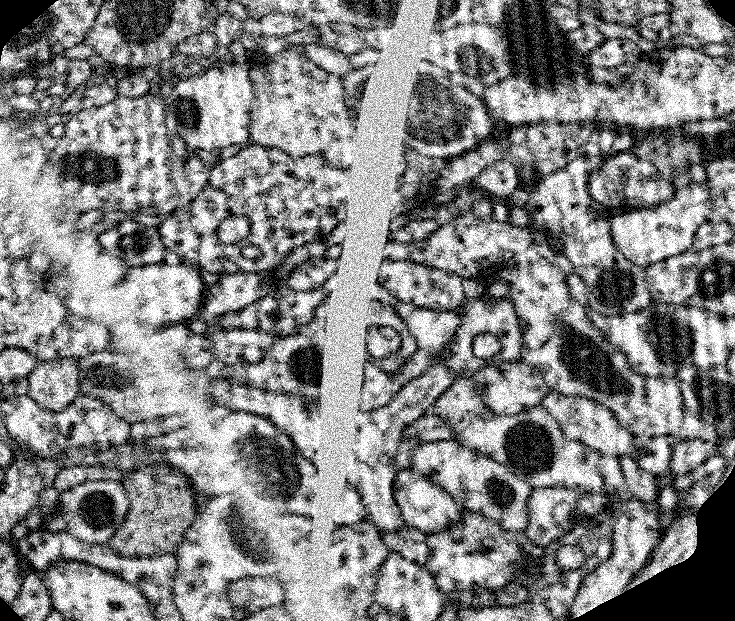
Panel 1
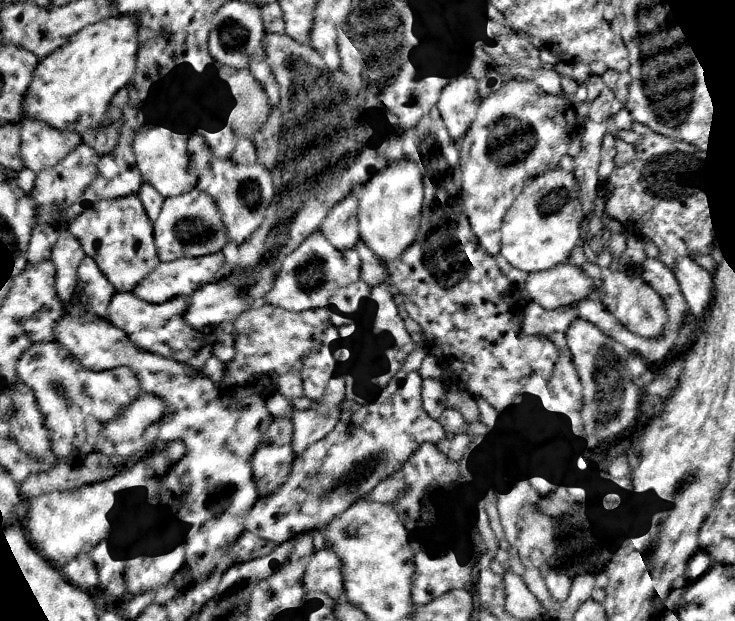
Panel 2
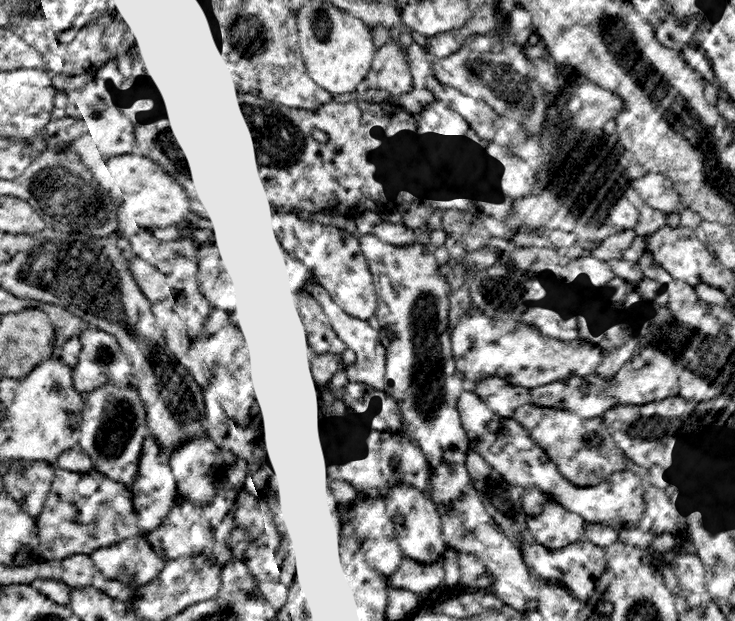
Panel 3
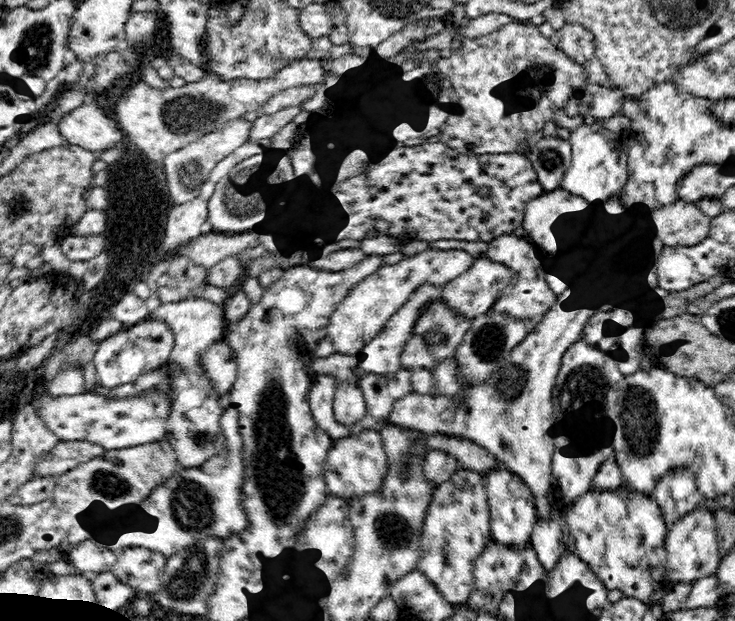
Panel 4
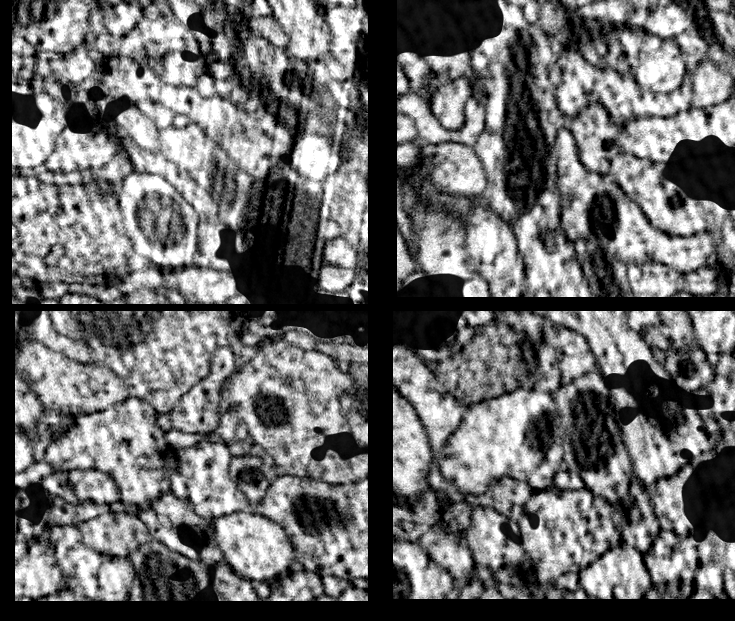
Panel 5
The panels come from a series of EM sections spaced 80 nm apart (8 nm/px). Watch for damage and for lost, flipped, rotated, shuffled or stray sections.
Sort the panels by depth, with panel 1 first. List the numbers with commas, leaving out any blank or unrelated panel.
1, 4, 5, 3, 2

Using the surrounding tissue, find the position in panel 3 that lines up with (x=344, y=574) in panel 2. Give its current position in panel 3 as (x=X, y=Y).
(x=507, y=382)

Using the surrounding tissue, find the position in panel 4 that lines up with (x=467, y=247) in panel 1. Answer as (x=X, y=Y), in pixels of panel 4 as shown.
(x=298, y=304)

